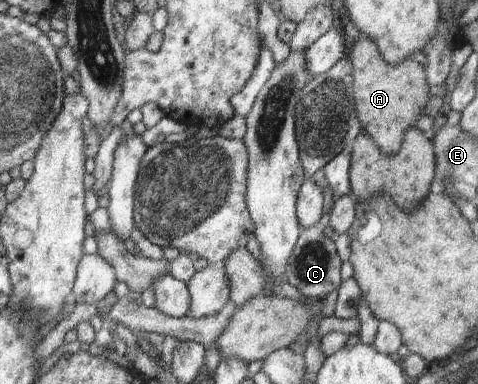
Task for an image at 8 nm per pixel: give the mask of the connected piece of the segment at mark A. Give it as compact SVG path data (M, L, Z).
M365 36L354 43L349 59L354 67L354 105L362 132L366 131L370 135L382 155L396 155L406 130L414 127L424 115L424 107L430 99L425 69L411 58L398 65L388 65L382 59L378 46Z

